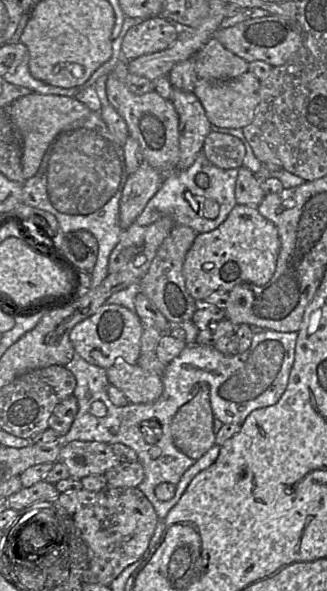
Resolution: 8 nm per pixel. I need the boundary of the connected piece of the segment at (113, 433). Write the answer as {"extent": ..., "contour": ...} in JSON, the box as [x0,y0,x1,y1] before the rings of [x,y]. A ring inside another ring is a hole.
{"extent":[55,330,297,504],"contour":[[[255,330],[250,347],[246,351],[238,352],[234,355],[221,353],[213,344],[188,344],[166,366],[162,375],[163,392],[156,401],[148,404],[128,403],[128,405],[123,407],[115,406],[106,393],[109,385],[106,369],[88,363],[75,353],[73,359],[64,367],[76,379],[76,387],[72,396],[77,399],[78,412],[70,430],[65,435],[59,436],[55,441],[61,444],[67,444],[72,441],[95,441],[106,444],[121,443],[130,447],[136,452],[138,462],[144,469],[144,480],[137,488],[154,504],[154,501],[156,501],[154,493],[156,486],[164,482],[176,485],[184,472],[196,462],[196,460],[183,454],[173,442],[171,422],[178,409],[189,402],[204,385],[209,389],[210,404],[214,418],[223,424],[241,424],[252,411],[277,403],[287,388],[289,374],[295,358],[297,337],[297,332]],[[94,402],[101,402],[105,405],[107,412],[104,417],[96,417],[90,413],[91,405]]]}

